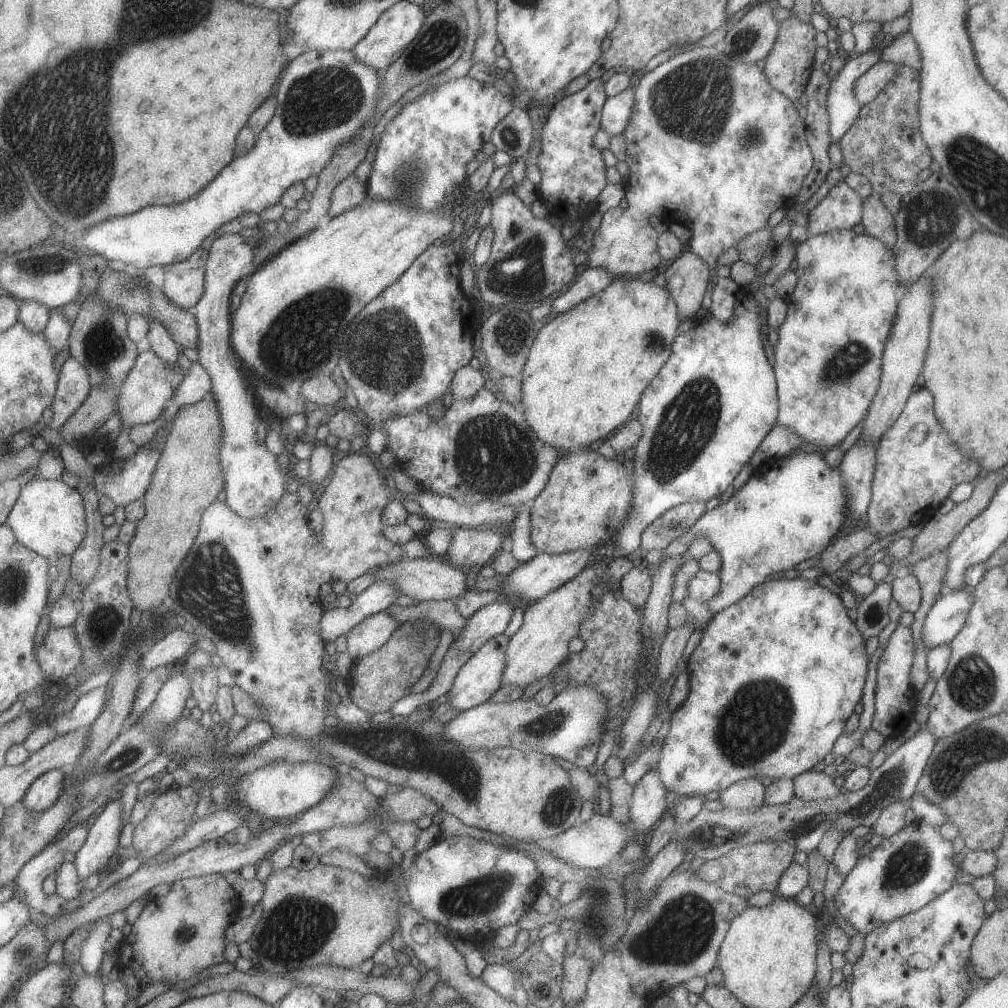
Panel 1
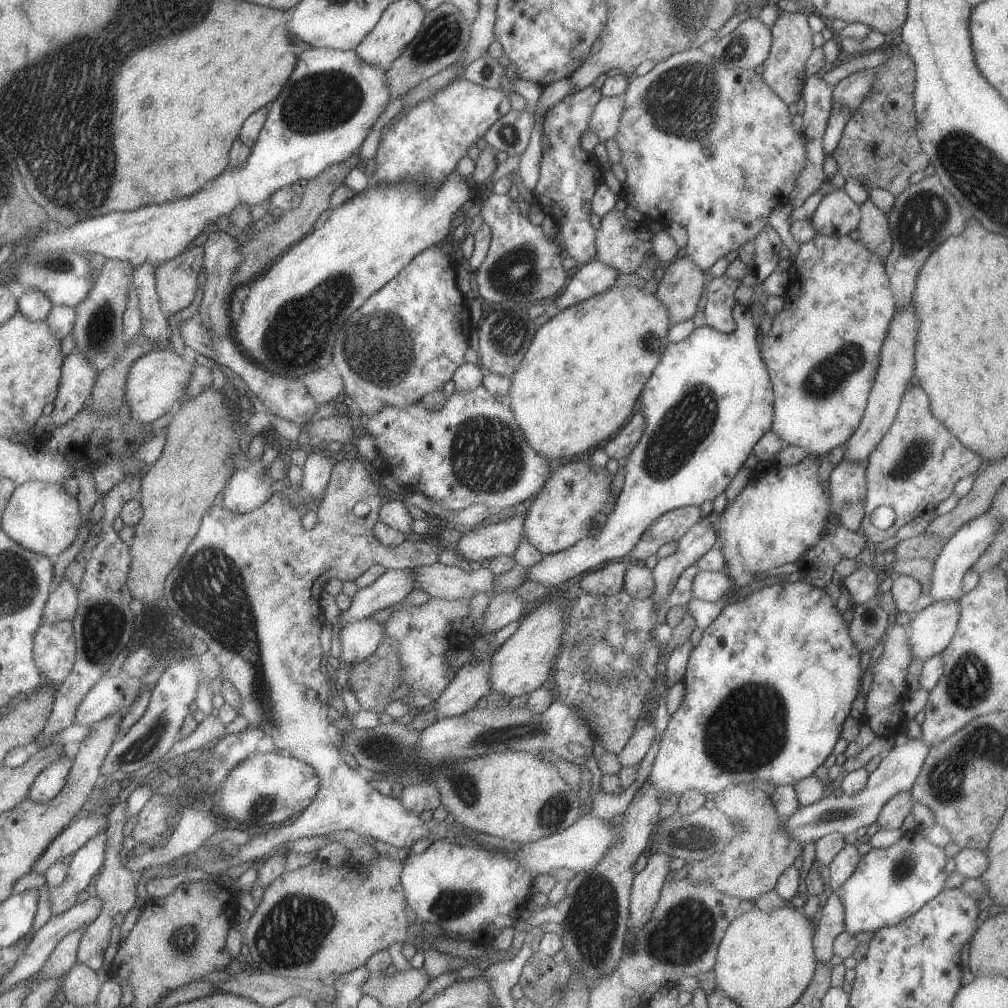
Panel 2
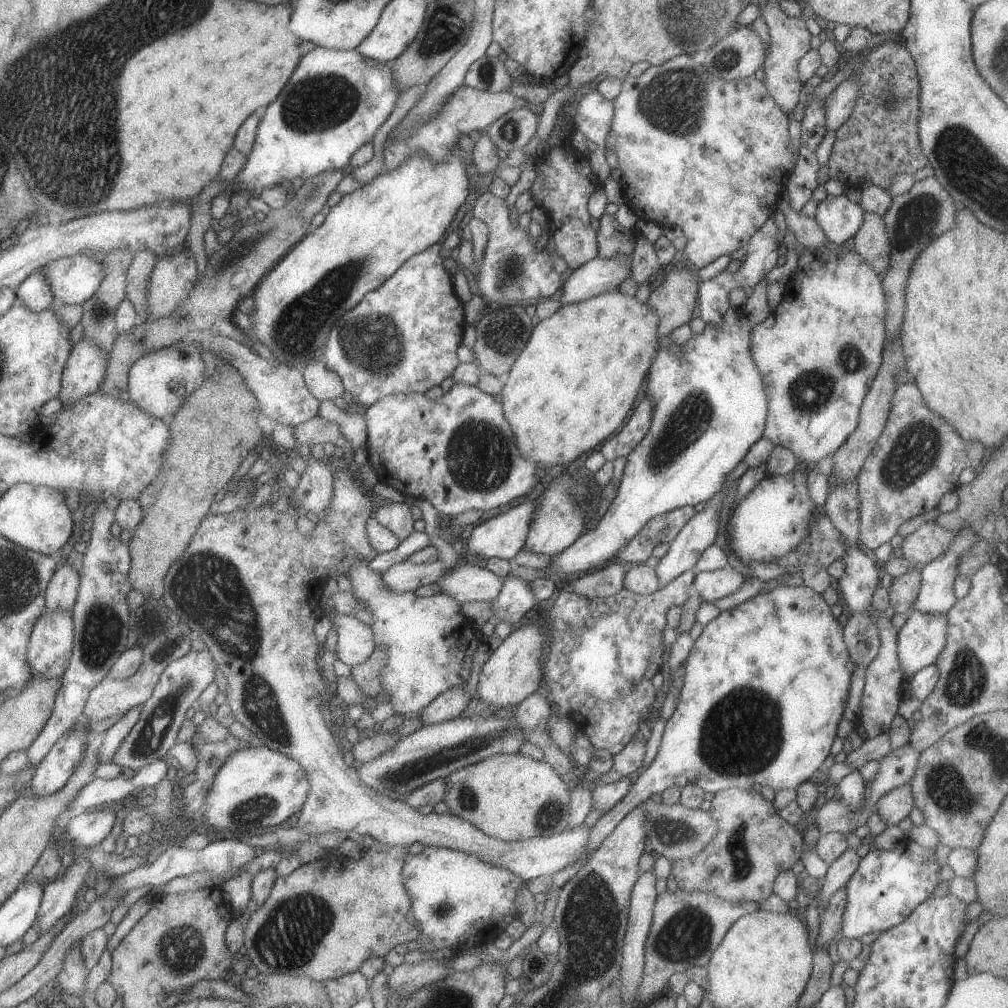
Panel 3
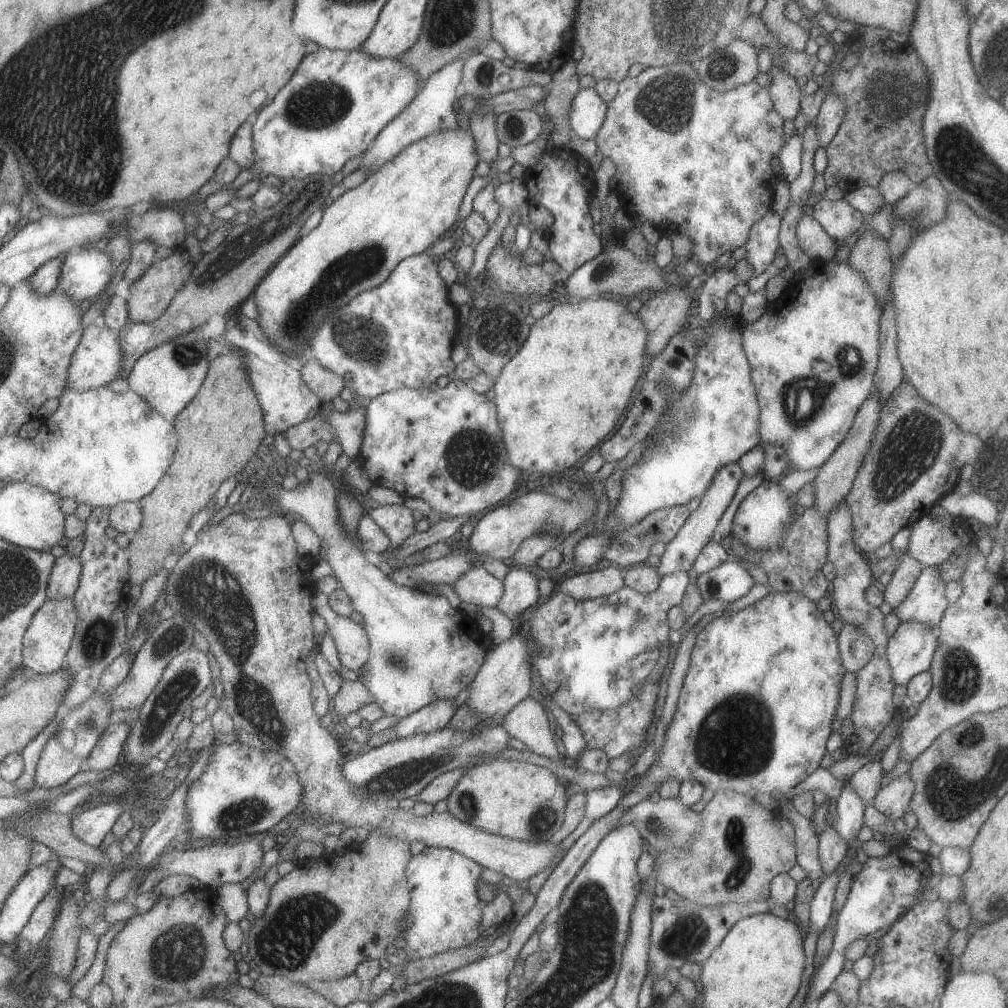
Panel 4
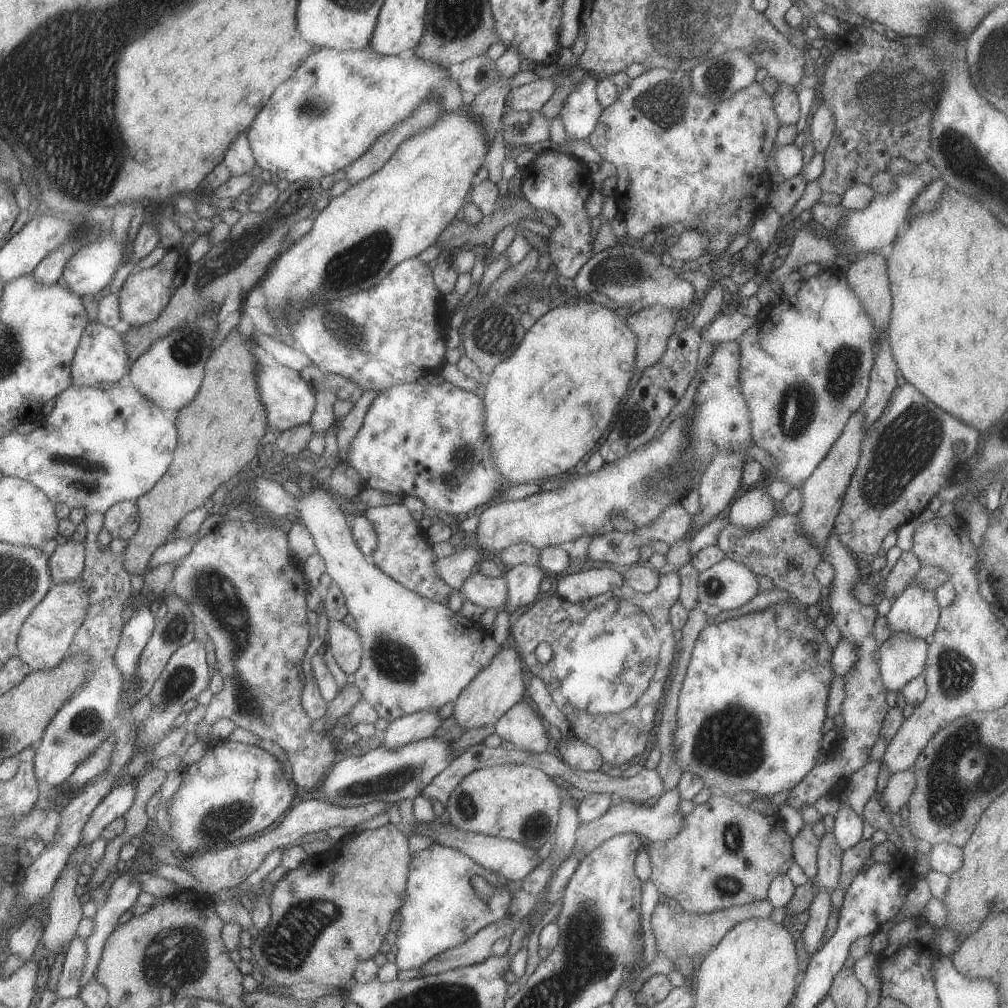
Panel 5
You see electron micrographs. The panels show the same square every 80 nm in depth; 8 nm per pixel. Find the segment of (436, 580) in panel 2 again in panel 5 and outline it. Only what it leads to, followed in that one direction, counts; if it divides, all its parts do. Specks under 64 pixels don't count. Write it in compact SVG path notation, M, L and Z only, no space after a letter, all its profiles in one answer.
M480 571L469 573L458 590L464 600L470 600L485 610L504 608L508 596L505 577L489 577Z

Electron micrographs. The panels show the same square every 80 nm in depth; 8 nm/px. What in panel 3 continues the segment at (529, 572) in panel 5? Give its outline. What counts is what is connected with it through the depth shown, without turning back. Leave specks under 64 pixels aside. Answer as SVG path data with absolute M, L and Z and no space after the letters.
M517 577L505 579L498 596L491 600L493 621L514 624L520 622L538 600L532 595L526 581Z

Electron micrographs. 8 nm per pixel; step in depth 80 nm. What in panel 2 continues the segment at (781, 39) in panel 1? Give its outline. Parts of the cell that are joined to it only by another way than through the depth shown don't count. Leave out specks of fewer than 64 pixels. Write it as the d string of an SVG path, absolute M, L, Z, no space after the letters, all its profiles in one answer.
M782 11L776 23L771 26L773 43L768 58L763 62L763 79L766 84L789 106L802 97L807 79L806 63L815 49L812 44L814 32L808 25L808 15L802 11Z

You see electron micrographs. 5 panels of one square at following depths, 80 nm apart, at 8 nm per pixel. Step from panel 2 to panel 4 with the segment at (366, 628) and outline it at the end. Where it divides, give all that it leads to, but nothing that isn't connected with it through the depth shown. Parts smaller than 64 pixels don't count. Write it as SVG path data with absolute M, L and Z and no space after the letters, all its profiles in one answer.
M318 589L311 603L313 610L326 621L327 632L332 635L342 666L356 673L360 672L370 652L369 638L363 624L334 612L329 603L329 596Z

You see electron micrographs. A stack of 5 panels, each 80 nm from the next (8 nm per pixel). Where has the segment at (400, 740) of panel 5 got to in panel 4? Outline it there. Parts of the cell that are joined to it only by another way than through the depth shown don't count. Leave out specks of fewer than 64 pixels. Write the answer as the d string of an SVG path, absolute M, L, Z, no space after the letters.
M438 699L424 708L401 718L394 727L398 737L409 737L413 734L431 733L448 727L452 716L459 706L454 699Z

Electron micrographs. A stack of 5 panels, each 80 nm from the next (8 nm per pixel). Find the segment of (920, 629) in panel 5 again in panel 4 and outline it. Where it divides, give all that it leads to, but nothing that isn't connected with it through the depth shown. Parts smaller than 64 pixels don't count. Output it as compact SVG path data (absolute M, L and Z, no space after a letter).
M932 563L923 567L906 600L894 609L901 622L917 620L932 628L938 626L950 604L946 596L948 581L941 577L939 566L940 563Z

